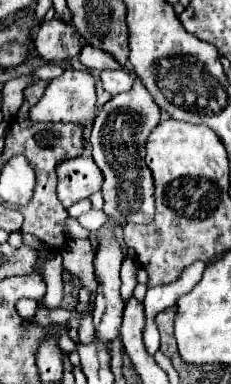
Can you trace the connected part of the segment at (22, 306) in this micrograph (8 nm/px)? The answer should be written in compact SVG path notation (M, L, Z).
M22 298L16 303L16 309L22 318L32 318L34 317L39 303L35 300Z

